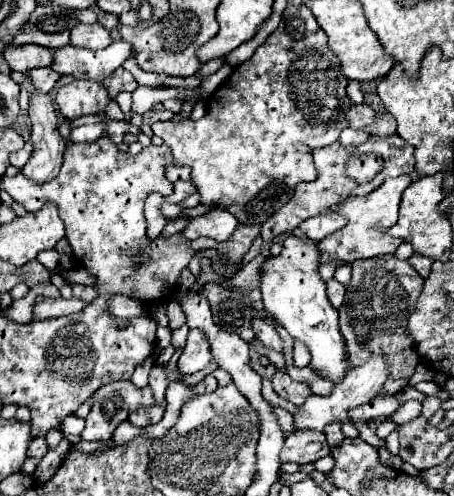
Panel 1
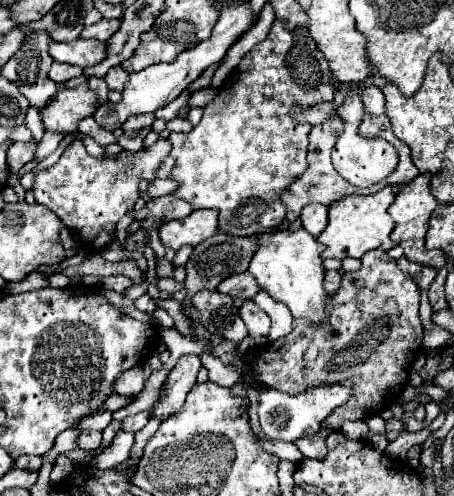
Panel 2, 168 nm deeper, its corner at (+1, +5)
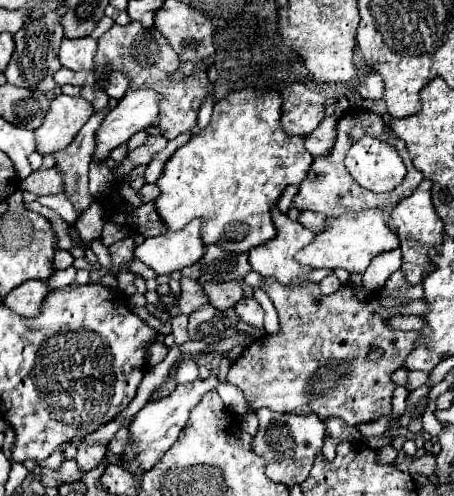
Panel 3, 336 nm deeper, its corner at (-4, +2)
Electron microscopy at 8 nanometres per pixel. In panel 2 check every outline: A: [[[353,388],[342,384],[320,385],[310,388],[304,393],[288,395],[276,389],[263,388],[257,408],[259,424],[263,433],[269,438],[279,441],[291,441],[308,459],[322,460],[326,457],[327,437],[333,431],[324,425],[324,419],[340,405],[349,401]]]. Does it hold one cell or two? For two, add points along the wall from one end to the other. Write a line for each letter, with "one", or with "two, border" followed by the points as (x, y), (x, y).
A: two, border (323, 424), (311, 435), (297, 437), (292, 441)

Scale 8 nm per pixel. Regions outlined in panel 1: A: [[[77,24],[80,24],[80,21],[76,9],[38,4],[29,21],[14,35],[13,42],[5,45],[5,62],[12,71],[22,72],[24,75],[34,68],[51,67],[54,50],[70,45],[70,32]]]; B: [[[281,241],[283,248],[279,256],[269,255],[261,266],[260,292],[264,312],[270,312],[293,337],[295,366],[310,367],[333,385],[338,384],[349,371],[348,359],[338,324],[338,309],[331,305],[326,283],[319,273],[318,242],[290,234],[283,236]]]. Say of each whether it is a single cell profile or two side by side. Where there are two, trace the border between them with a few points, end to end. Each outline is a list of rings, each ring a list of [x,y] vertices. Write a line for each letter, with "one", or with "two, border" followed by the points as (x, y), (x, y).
A: two, border (11, 44), (36, 43), (53, 50)
B: two, border (294, 340), (298, 339), (307, 348), (310, 354), (309, 366)

